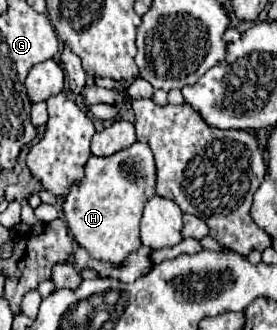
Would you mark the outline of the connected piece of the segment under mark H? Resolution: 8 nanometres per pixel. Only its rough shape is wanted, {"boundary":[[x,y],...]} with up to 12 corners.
{"boundary":[[143,142],[91,156],[63,214],[91,258],[141,246],[155,162]]}

